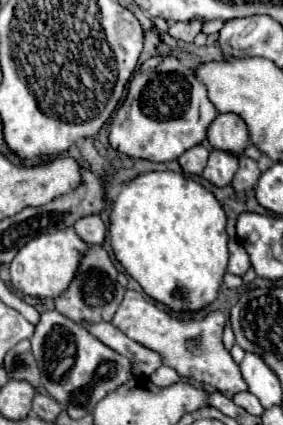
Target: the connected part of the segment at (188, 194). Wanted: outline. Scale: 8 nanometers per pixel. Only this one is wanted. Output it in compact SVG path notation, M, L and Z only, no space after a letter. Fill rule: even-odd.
M148 172L126 184L112 206L110 240L116 260L142 290L176 314L194 314L210 306L222 290L228 266L226 214L216 196L192 178L176 172Z

